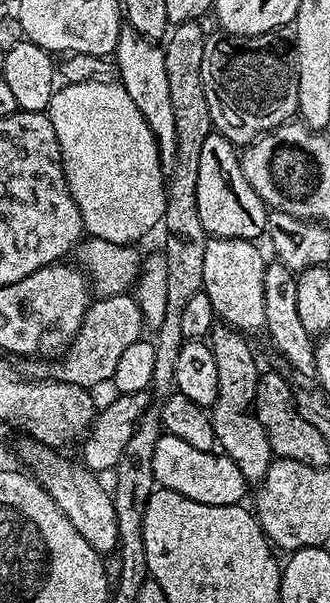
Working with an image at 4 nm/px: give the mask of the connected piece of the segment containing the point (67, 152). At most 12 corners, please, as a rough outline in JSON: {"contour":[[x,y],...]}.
{"contour":[[116,81],[61,84],[46,112],[85,234],[140,243],[168,191]]}

